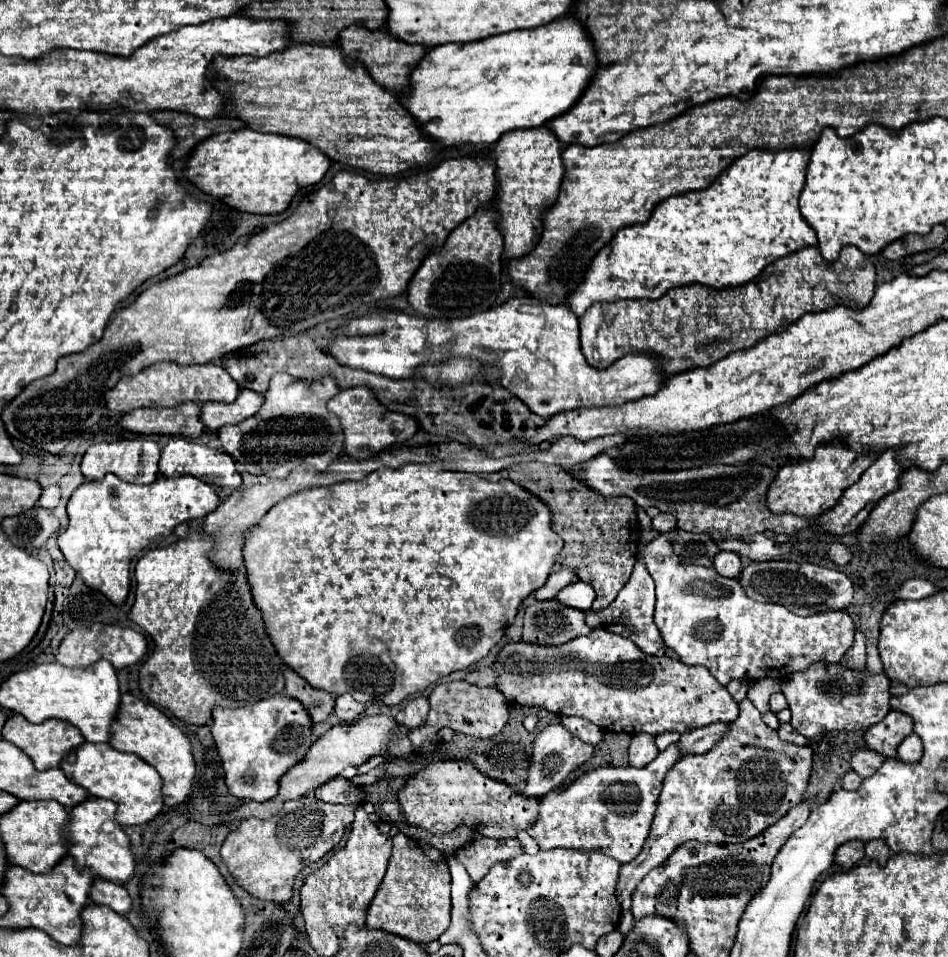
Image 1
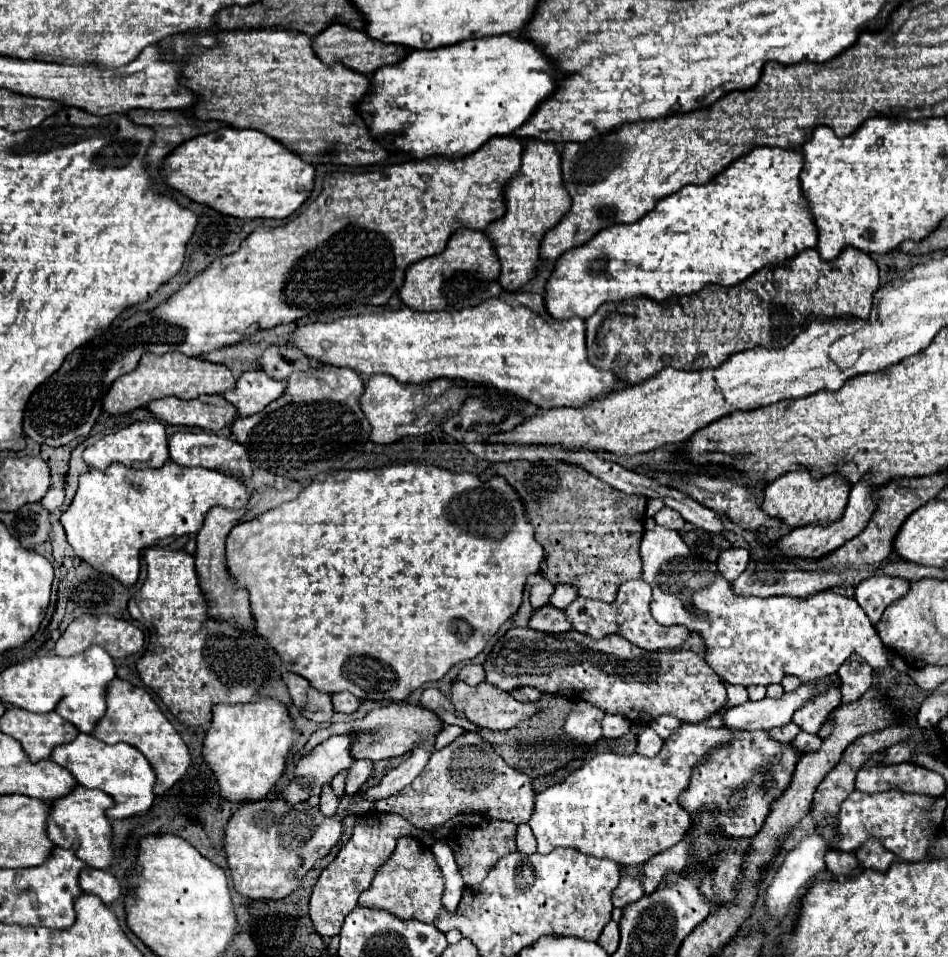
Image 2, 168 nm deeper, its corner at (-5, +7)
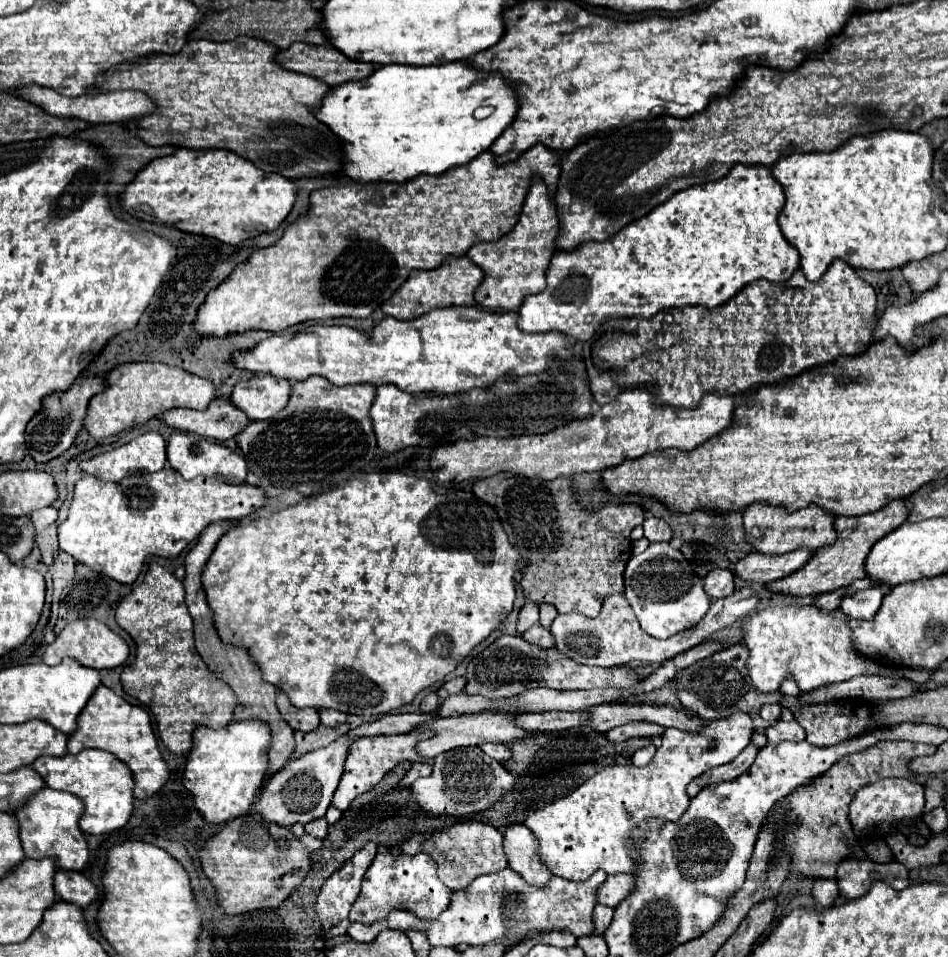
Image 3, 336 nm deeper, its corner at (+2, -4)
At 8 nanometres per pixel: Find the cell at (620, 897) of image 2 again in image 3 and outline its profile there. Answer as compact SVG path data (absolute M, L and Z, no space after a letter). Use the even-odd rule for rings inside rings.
M595 905L595 913L593 913L593 921L595 921L595 927L597 931L605 931L613 919L613 913L615 909L613 907L607 907L607 905Z

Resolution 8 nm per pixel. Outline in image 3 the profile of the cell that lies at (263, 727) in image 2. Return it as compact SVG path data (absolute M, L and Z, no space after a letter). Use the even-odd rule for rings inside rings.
M255 719L233 721L233 723L225 725L223 729L211 729L211 727L195 729L193 747L189 751L187 767L185 767L185 775L183 775L183 785L193 793L195 807L205 817L205 821L223 823L233 817L245 815L251 809L251 805L259 797L261 787L265 783L265 775L267 775L267 767L269 767L269 757L267 757L269 745L271 745L269 725L263 721L255 721Z

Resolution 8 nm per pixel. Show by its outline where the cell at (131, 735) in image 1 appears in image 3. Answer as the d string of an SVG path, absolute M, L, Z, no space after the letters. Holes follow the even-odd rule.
M101 685L89 699L87 707L81 711L77 719L77 731L69 735L69 753L79 753L83 749L103 749L113 755L117 755L127 767L131 769L135 777L135 797L147 799L153 793L157 793L169 779L169 767L163 759L157 739L151 729L149 713L139 707L127 703L123 697L119 697L113 689Z

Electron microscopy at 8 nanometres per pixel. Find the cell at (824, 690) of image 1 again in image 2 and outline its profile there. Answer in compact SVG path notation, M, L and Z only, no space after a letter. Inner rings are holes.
M830 688L828 692L822 692L812 702L808 702L804 708L796 710L792 722L798 724L802 730L814 734L826 722L828 714L838 706L840 706L840 688Z

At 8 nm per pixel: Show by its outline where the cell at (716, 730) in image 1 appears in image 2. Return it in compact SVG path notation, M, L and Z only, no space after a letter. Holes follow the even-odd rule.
M838 674L824 676L820 680L810 682L810 686L804 682L794 692L784 692L780 698L764 698L758 702L744 702L736 708L726 710L724 720L726 726L732 730L772 730L778 726L784 726L790 722L792 714L808 704L816 694L826 692L830 686L840 686L842 680Z

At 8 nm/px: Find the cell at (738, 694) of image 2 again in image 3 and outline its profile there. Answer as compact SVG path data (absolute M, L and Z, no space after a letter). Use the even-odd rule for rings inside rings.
M739 709L731 717L707 721L699 733L665 729L663 745L649 765L603 767L573 793L531 811L523 823L539 843L537 855L541 863L553 875L571 881L585 881L597 869L603 869L609 875L635 873L635 853L639 849L631 839L631 833L639 829L643 821L677 821L691 803L685 791L687 785L707 769L733 761L749 745L751 731L751 717Z

